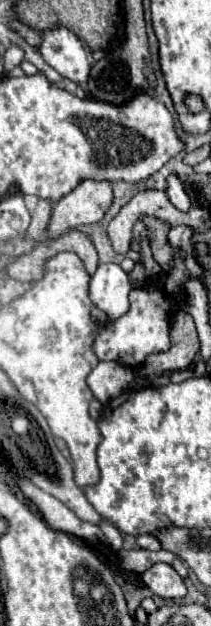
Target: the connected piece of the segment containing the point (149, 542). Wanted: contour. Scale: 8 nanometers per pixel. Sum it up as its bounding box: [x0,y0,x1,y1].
[136,534,161,551]

